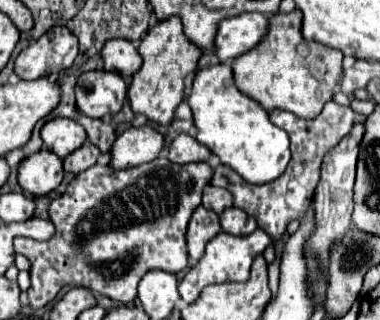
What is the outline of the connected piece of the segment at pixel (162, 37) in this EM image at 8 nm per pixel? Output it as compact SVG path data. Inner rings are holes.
M178 16L158 22L158 26L144 36L138 46L138 52L144 62L142 68L134 74L128 88L130 108L134 114L146 116L150 122L168 126L174 120L178 104L184 100L184 78L196 72L196 64L202 52L198 52L198 48L184 36L182 22Z

